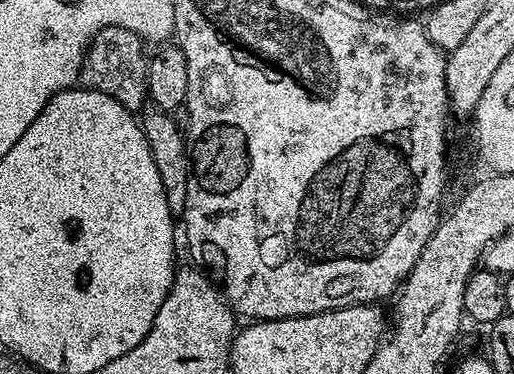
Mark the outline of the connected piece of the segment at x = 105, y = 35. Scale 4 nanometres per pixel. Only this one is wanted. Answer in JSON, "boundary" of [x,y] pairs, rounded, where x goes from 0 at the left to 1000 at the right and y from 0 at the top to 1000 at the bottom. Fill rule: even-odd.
{"boundary":[[[200,72],[185,104],[177,104],[173,131],[165,139],[165,155],[158,171],[156,225],[169,238],[183,238],[200,254],[216,254],[241,291],[267,297],[284,278],[286,241],[282,233],[282,176],[286,171],[284,123],[278,118],[270,94],[263,83],[247,83],[247,72]]]}

